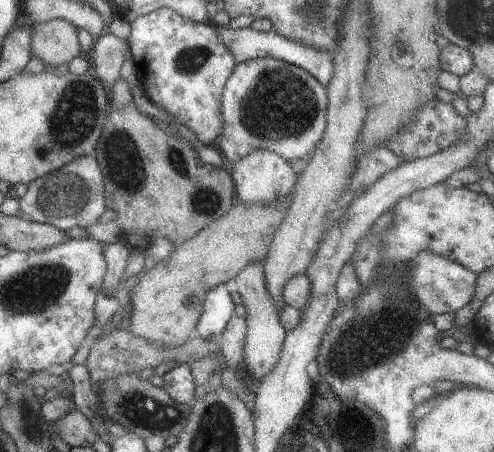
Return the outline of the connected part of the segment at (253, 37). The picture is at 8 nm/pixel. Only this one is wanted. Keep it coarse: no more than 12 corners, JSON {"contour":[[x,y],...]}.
{"contour":[[217,26],[237,63],[272,57],[332,80],[334,51],[315,49],[272,29]]}

